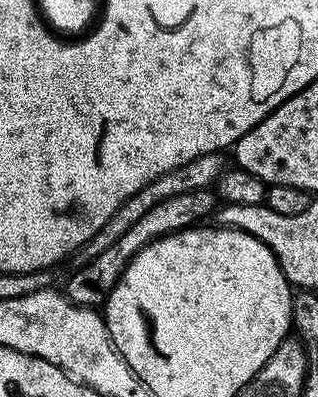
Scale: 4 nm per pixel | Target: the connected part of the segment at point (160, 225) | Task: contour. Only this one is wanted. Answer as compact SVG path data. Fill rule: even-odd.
M211 189L185 191L181 195L171 195L169 199L161 199L161 203L157 203L152 209L145 211L145 215L141 215L141 219L137 219L137 223L133 223L133 227L129 227L129 231L125 231L125 235L121 235L121 239L117 239L117 243L105 247L105 251L101 251L101 255L97 255L92 261L82 262L78 266L80 269L67 281L65 296L78 305L102 306L106 302L107 296L113 291L113 287L119 282L124 267L149 242L156 241L159 237L168 237L170 233L180 233L182 229L189 229L206 222L203 220L206 217L208 220L216 208L217 197Z

